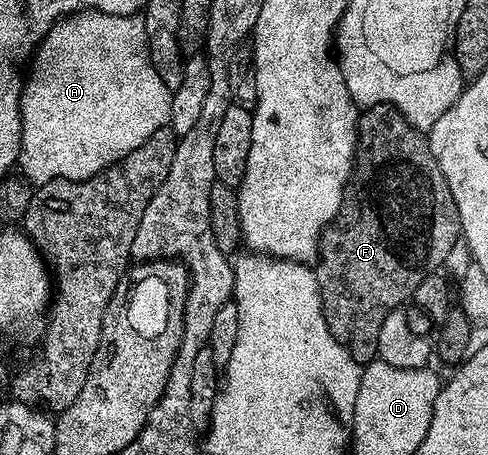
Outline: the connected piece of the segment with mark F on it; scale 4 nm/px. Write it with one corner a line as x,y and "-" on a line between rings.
368,105
359,114
359,140
355,143
355,164
350,181
343,191
343,202
337,211
337,215
323,229
323,237
319,240
319,256
313,272
319,284
319,294
323,304
325,323
332,335
341,342
353,355
353,359
360,367
376,360
379,348
377,339
381,335
381,323
394,311
394,309
406,306
412,300
420,285
421,279
429,275
427,269
430,265
439,265
451,253
451,248
461,237
459,228
459,212
457,203
453,203
453,195
449,191
449,183
445,183
445,175
441,175
441,167
437,167
437,159
431,150
431,142
426,136
421,135
420,130
415,129
391,105

